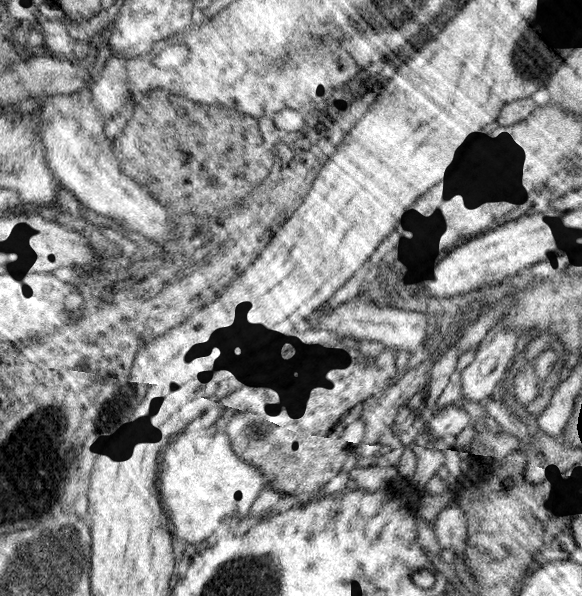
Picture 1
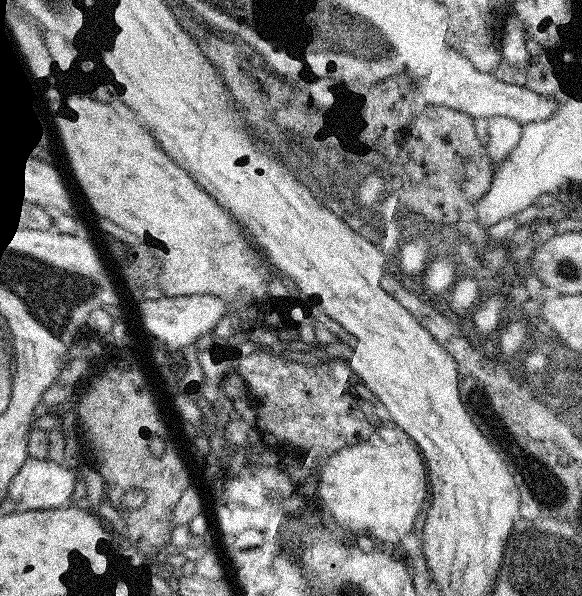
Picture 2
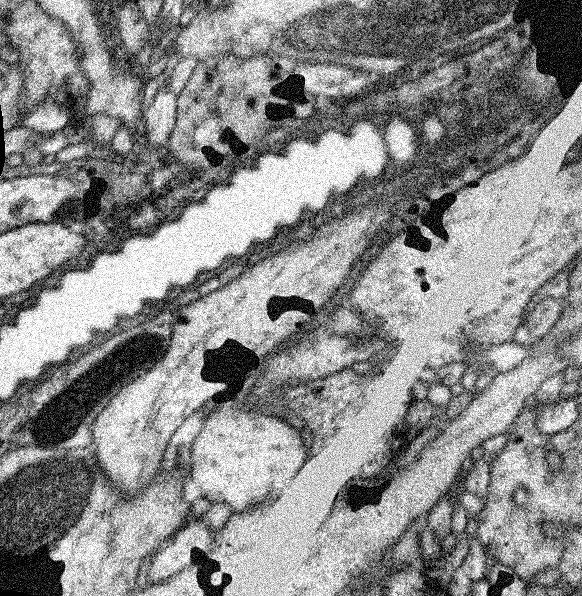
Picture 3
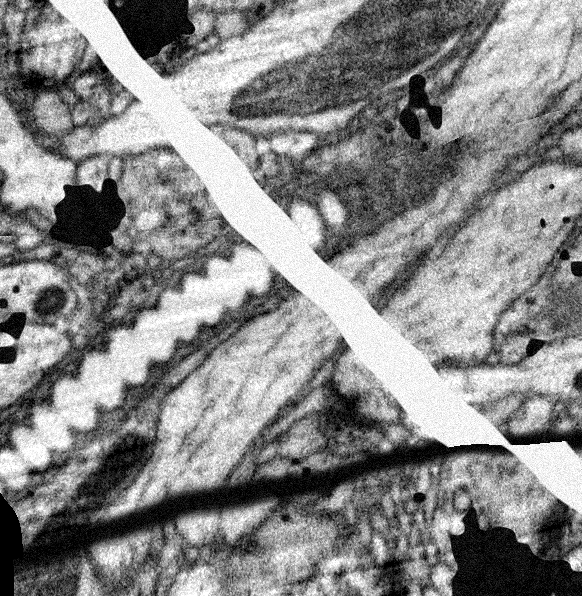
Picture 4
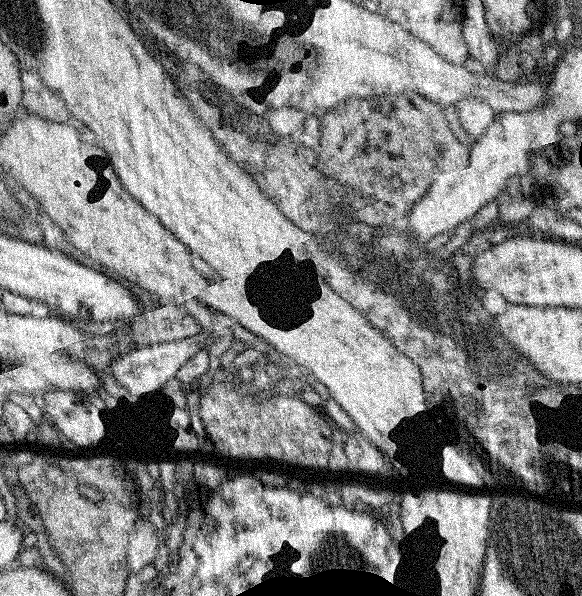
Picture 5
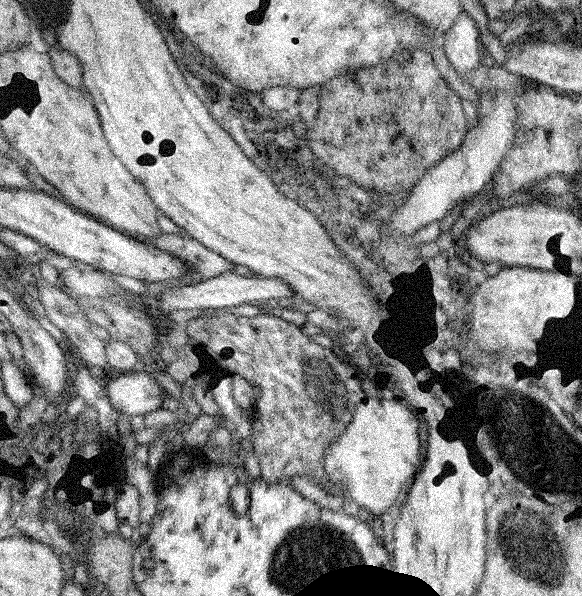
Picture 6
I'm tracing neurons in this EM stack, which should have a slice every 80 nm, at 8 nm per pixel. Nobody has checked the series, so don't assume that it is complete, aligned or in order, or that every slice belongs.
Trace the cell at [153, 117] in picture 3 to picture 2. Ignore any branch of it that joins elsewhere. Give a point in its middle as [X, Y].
[503, 133]

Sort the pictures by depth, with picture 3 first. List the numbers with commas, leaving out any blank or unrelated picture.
3, 4, 2, 5, 1, 6

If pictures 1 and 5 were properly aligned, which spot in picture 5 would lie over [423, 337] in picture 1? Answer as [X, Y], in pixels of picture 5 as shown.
[138, 373]

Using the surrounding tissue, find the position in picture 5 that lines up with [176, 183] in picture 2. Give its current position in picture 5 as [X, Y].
[145, 221]

